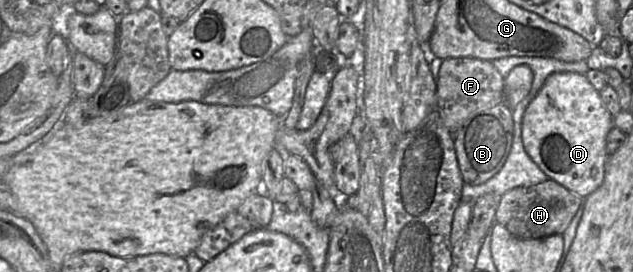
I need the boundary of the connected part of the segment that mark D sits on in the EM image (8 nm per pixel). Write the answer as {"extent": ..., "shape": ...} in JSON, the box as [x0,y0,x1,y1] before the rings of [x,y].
{"extent":[522,72,613,199],"shape":[[[557,72],[547,77],[526,108],[522,140],[527,154],[549,179],[585,199],[603,183],[609,157],[606,137],[613,127],[613,116],[585,74]]]}

